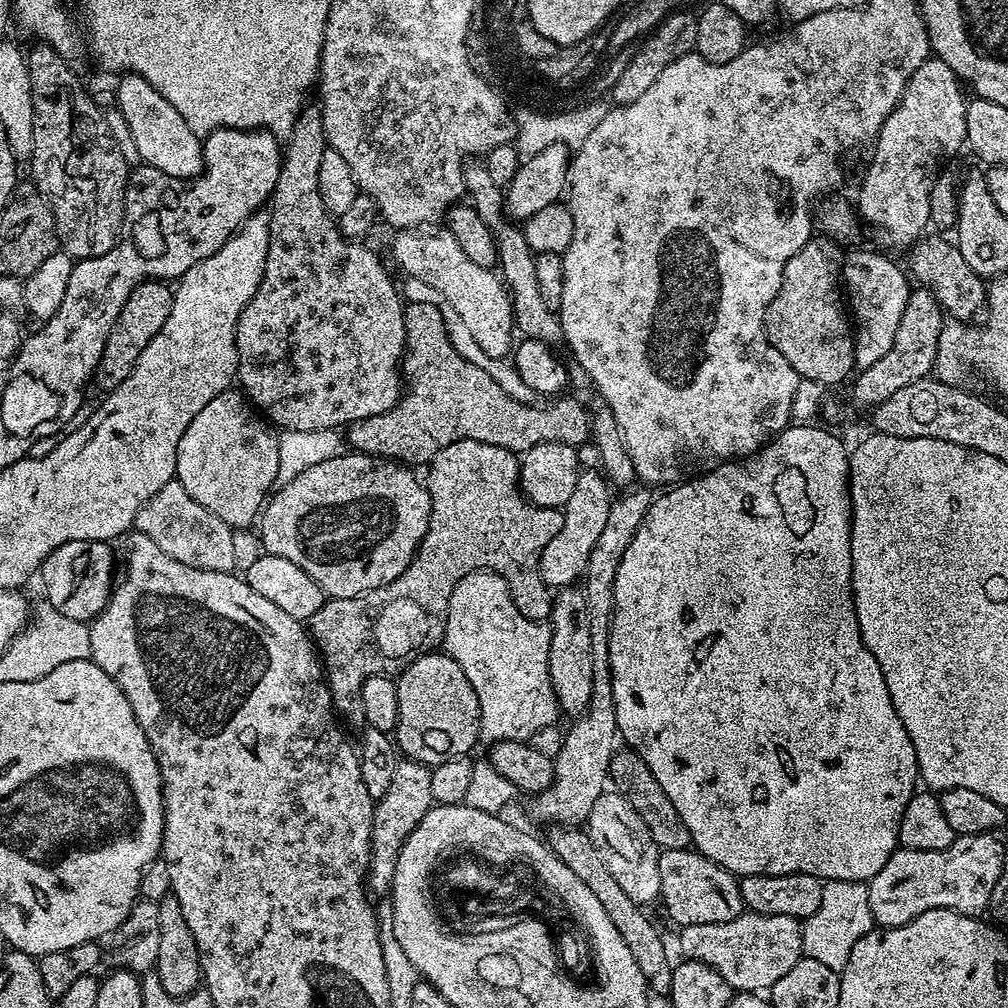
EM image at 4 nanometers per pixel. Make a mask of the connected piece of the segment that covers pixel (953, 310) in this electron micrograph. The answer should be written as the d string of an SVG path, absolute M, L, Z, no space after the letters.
M925 234L912 245L910 249L911 275L915 279L917 276L920 279L919 283L932 292L945 313L957 321L975 321L985 311L988 302L985 277L974 274L974 270L970 270L970 266L966 266L966 258L962 258L962 254L956 249L955 243L951 239L943 240L940 237L943 235L932 235L936 236Z

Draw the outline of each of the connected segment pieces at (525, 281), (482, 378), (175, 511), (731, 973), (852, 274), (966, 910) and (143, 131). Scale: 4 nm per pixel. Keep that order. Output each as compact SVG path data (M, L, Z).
M464 167L464 190L472 208L478 210L482 222L486 222L486 226L492 231L492 237L496 239L498 272L512 297L512 318L515 327L519 331L521 328L527 339L553 346L559 345L564 339L559 315L553 308L546 306L546 298L542 298L542 290L538 290L538 273L534 270L536 253L526 242L523 227L513 222L506 211L505 189L498 182L491 180L489 169Z
M410 304L404 305L404 321L406 322L406 330L408 337L404 343L404 358L402 361L402 395L397 404L390 410L386 410L386 414L374 414L374 418L366 418L365 420L357 420L356 423L347 425L346 440L349 445L357 452L366 452L370 456L383 456L387 459L397 461L405 466L427 466L438 454L438 450L442 450L446 446L450 446L450 442L458 442L459 440L473 440L474 442L482 442L490 446L498 446L504 448L508 452L523 454L531 450L539 444L570 444L580 446L583 440L587 441L590 436L590 412L587 407L583 408L576 400L571 400L568 394L561 395L559 398L549 399L539 408L536 404L523 404L520 400L515 400L512 396L504 393L504 388L487 372L484 368L476 365L477 361L472 358L466 358L465 353L459 352L452 345L452 337L450 335L449 325L444 325L446 320L445 313L440 311L438 306L430 306L429 304Z
M175 478L166 482L166 486L162 486L162 490L158 490L158 494L154 494L154 498L150 498L150 502L146 502L146 506L142 506L142 510L138 510L134 528L135 531L146 534L146 538L150 538L155 544L162 546L162 550L166 550L166 554L170 554L175 560L186 566L215 572L232 572L235 569L234 529L226 522L222 522L222 518L218 518L218 514L206 510L206 506L202 506L202 502L194 502L194 498L190 498L190 494L186 494L186 486L182 486Z
M745 911L730 922L714 922L706 926L683 925L680 932L680 956L686 960L697 960L722 974L726 982L737 993L763 993L771 990L782 974L802 958L801 921L786 914L758 914Z
M864 248L843 257L842 288L854 321L854 358L857 369L874 366L874 362L878 362L878 358L882 358L882 354L887 354L890 346L894 346L894 334L898 334L898 324L913 291L908 286L909 273L905 269L904 272L890 257L880 252L867 252Z
M991 831L980 832L976 836L957 836L954 843L946 846L946 850L914 850L897 847L886 862L886 866L882 866L882 870L878 870L878 874L874 874L874 878L867 881L873 921L882 928L897 928L909 924L926 910L950 910L963 916L975 917L987 913L990 894L994 894L994 886L1006 862L1004 844L996 836L999 835Z
M124 74L117 80L116 104L121 118L128 123L128 136L137 154L144 159L141 161L147 167L162 170L162 174L170 174L170 178L192 180L200 175L204 171L204 145L198 133L186 126L186 118L141 76Z

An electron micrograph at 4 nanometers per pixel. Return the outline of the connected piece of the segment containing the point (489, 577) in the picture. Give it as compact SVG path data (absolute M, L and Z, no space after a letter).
M487 570L471 572L454 586L444 623L443 651L462 666L462 674L470 678L470 686L474 686L474 694L478 694L480 740L488 740L489 745L503 740L531 741L534 730L542 730L542 726L550 726L558 720L558 705L548 665L552 629L547 623L531 620L523 611L516 612L512 600L515 600L514 593L499 574Z

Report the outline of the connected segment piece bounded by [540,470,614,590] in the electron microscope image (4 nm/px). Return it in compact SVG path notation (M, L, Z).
M581 470L578 473L574 491L562 509L562 530L558 530L558 534L554 534L550 542L546 542L546 550L542 550L540 576L549 589L559 590L575 585L583 577L590 552L594 550L594 545L598 543L598 537L606 526L606 518L610 515L610 506L614 499L614 488L599 471L597 472Z

